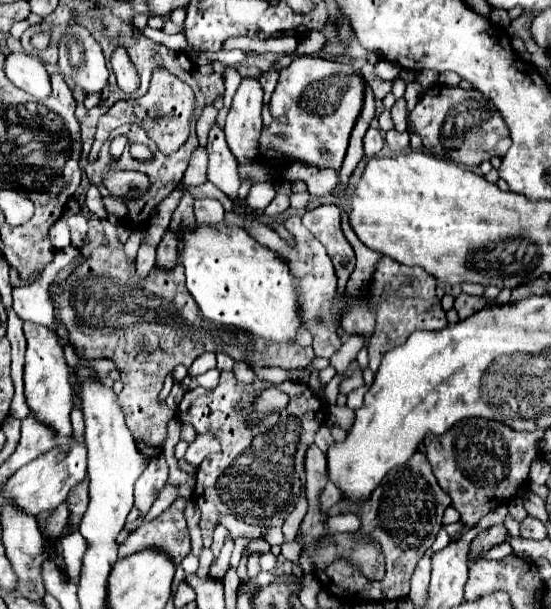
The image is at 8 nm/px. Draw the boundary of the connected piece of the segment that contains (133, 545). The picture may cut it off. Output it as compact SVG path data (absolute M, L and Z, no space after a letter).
M175 499L175 503L157 519L141 525L133 535L125 539L125 543L119 545L119 557L127 557L143 547L157 547L167 551L175 565L179 565L181 559L187 557L191 551L191 539L183 517L185 503L187 499Z

